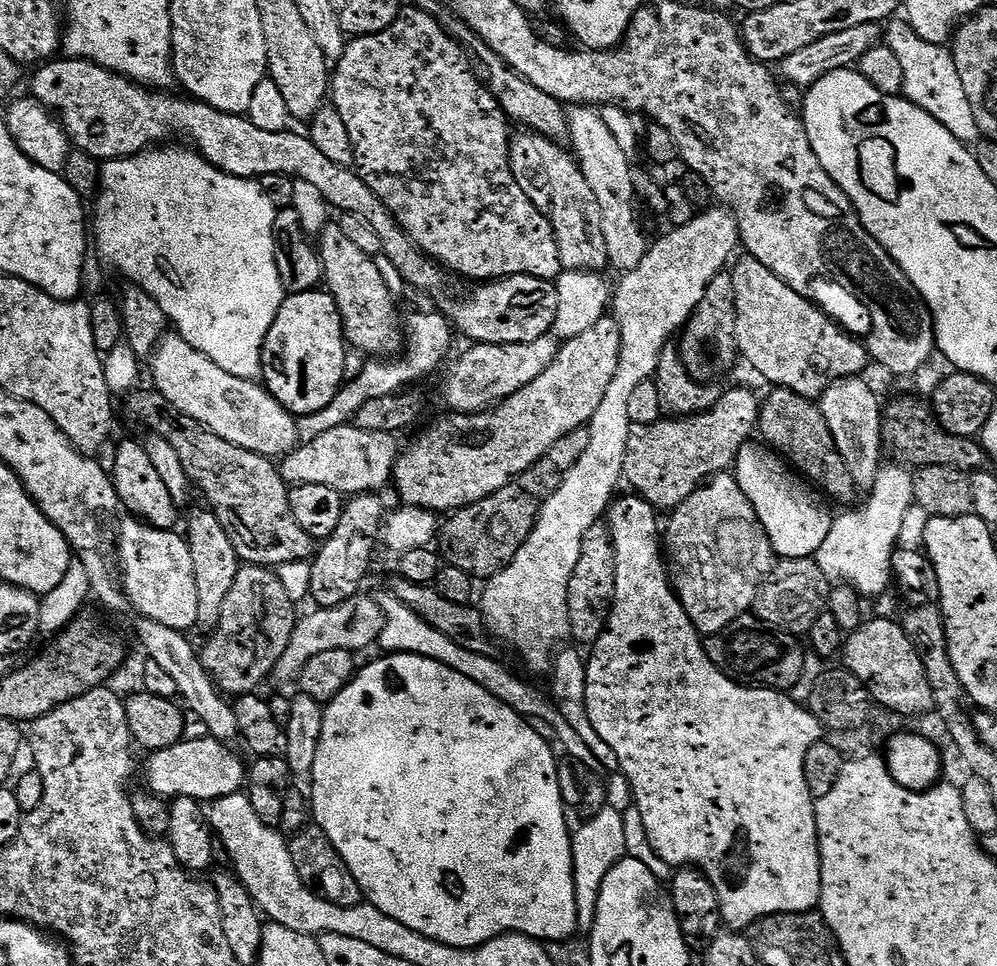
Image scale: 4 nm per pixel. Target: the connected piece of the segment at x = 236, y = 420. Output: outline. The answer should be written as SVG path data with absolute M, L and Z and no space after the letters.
M178 334L165 335L150 357L155 391L166 398L184 416L194 418L218 438L242 446L254 454L269 458L283 458L297 447L300 435L296 429L297 417L281 406L268 389L252 380L235 376L235 371L206 358L190 342Z

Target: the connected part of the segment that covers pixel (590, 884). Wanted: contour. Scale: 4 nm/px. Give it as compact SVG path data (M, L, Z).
M606 806L596 816L589 816L580 829L572 832L572 853L574 854L574 886L578 902L579 931L591 933L594 918L598 910L598 894L602 894L602 882L606 882L606 874L614 870L619 860L625 859L626 830L624 814L618 807Z

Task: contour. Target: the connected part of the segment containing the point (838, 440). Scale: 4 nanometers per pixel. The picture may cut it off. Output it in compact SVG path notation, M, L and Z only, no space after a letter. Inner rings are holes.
M848 376L845 380L836 380L818 398L822 418L826 418L826 426L830 426L830 434L834 434L836 449L840 460L846 462L846 470L854 478L857 489L870 490L875 486L876 479L882 467L880 455L885 455L886 445L884 443L884 414L882 411L882 400L876 397L876 392L860 376Z

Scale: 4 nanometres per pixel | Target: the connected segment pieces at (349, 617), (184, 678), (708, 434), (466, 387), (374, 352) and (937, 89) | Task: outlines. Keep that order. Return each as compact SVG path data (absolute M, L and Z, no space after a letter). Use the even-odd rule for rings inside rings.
M361 594L350 598L337 608L316 608L309 616L301 615L296 621L296 629L290 638L290 646L278 658L275 679L295 681L300 671L314 658L314 654L326 654L326 650L346 650L353 654L360 654L363 648L375 645L382 634L384 615L382 606L371 595Z
M140 618L137 621L136 636L140 639L141 646L144 647L143 655L147 659L158 662L158 666L162 666L162 670L167 670L170 673L170 679L178 685L179 699L186 705L187 711L191 715L193 712L208 727L205 728L207 735L213 736L215 740L225 742L236 740L240 732L233 705L212 683L204 668L201 653L187 640L189 637L185 633L174 630L170 626L162 626L153 620Z
M732 388L729 392L725 391L721 395L720 401L710 409L709 412L700 412L696 416L682 416L679 418L662 418L657 424L650 426L642 426L641 424L633 424L630 430L630 438L626 438L626 458L624 459L624 474L623 479L632 483L631 491L643 498L648 504L652 505L657 510L675 510L679 504L686 502L686 498L690 498L690 494L694 494L701 484L712 479L713 476L718 476L727 473L733 467L738 458L738 454L742 450L742 446L749 443L753 439L754 433L757 431L760 422L760 406L762 400L758 395L755 396L748 388Z
M549 334L534 342L518 342L517 344L478 344L473 343L456 360L453 366L453 376L448 380L448 396L457 413L471 414L487 412L496 407L506 398L518 394L522 386L530 386L538 374L554 362L560 353L561 341L555 335Z
M329 222L325 226L318 237L318 251L324 267L322 284L338 306L347 343L353 349L356 347L369 352L367 355L372 358L388 358L399 353L406 340L406 328L396 309L396 300L376 265L377 261L362 254L362 250L358 250L358 246L342 234L339 222Z
M893 18L886 24L886 47L894 50L898 62L902 62L905 100L917 104L926 114L930 114L954 138L963 144L972 146L981 139L980 128L976 125L974 110L970 110L970 98L966 98L966 89L962 86L962 78L958 78L958 66L954 66L951 51L945 45L926 42L926 38L918 38L918 34L909 26L907 19Z

